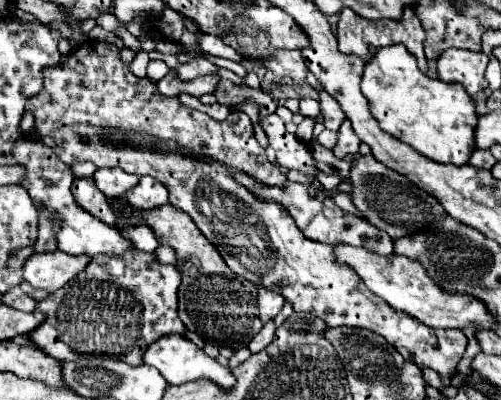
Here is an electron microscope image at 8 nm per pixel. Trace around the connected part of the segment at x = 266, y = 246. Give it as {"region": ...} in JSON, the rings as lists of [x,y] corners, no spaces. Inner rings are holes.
{"region":[[[88,41],[74,49],[62,65],[52,65],[44,69],[44,85],[36,97],[30,97],[26,103],[26,111],[34,115],[34,129],[40,135],[42,143],[48,145],[66,165],[74,159],[92,161],[96,167],[122,167],[126,173],[134,173],[138,177],[152,175],[162,185],[166,185],[170,193],[170,203],[178,209],[186,211],[202,235],[220,249],[228,267],[240,277],[252,281],[254,285],[264,285],[276,293],[280,293],[286,301],[294,305],[296,311],[312,311],[320,319],[324,319],[330,327],[362,327],[382,335],[390,345],[394,345],[406,361],[414,361],[420,369],[434,369],[440,377],[452,377],[458,361],[466,351],[466,335],[460,329],[428,329],[428,325],[416,321],[404,311],[392,309],[384,299],[376,297],[366,289],[364,281],[348,267],[338,265],[332,257],[332,247],[312,241],[300,233],[292,215],[274,201],[260,201],[248,193],[242,185],[232,181],[228,169],[244,171],[252,175],[256,181],[266,185],[282,185],[286,177],[280,167],[274,167],[264,147],[254,137],[252,121],[246,113],[234,111],[224,121],[216,121],[202,111],[186,107],[178,97],[166,97],[158,91],[156,83],[148,77],[136,77],[128,65],[120,59],[120,51],[116,45],[102,41]],[[148,139],[172,139],[180,147],[192,153],[202,153],[214,157],[218,163],[200,165],[196,159],[186,157],[186,153],[168,153],[158,151],[154,145],[146,145]],[[142,141],[144,147],[134,147],[132,143]]]}

